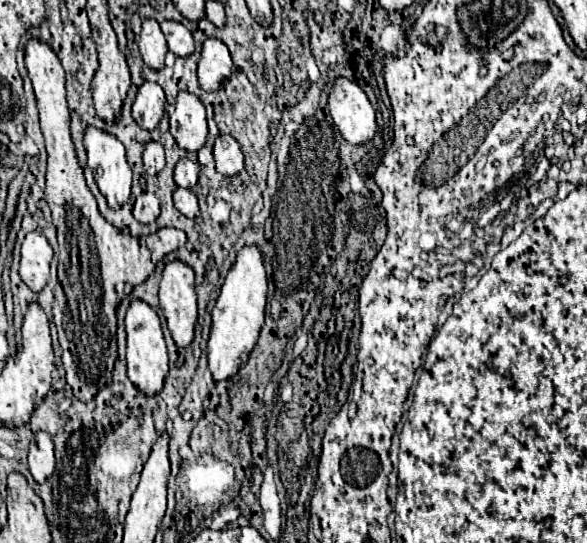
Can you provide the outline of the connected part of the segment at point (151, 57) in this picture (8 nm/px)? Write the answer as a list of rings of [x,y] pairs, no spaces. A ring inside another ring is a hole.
[[[146,19],[144,21],[138,45],[140,45],[142,59],[148,67],[160,69],[164,65],[164,55],[168,51],[168,45],[166,45],[164,33],[162,33],[160,25],[156,23],[156,19]]]

